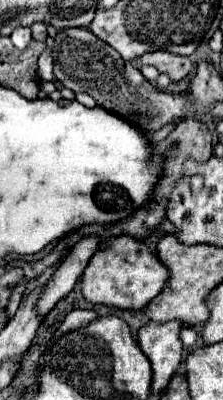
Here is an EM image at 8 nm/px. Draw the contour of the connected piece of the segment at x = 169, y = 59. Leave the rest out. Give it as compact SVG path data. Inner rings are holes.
M149 52L145 56L139 56L137 60L133 60L135 64L149 64L155 66L159 72L167 74L173 82L185 78L191 70L191 60L187 56L177 56L177 54L169 54L169 52Z

